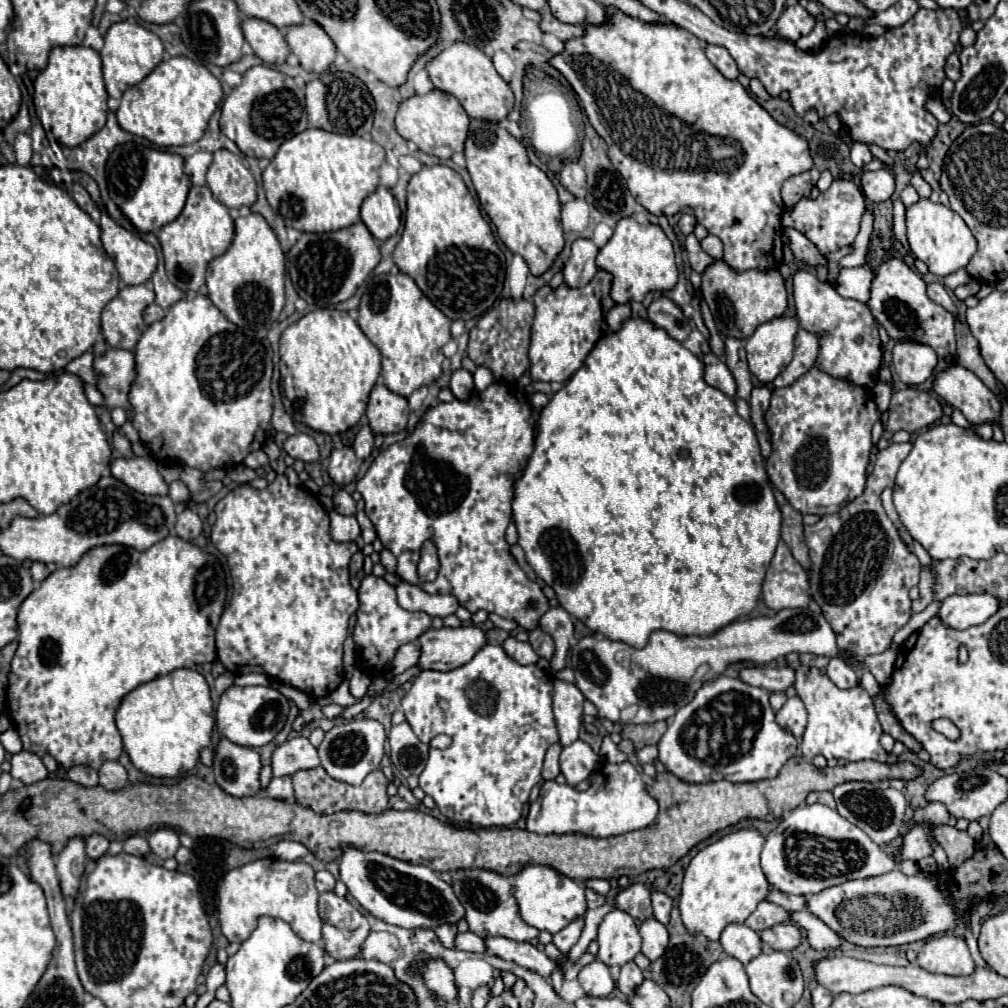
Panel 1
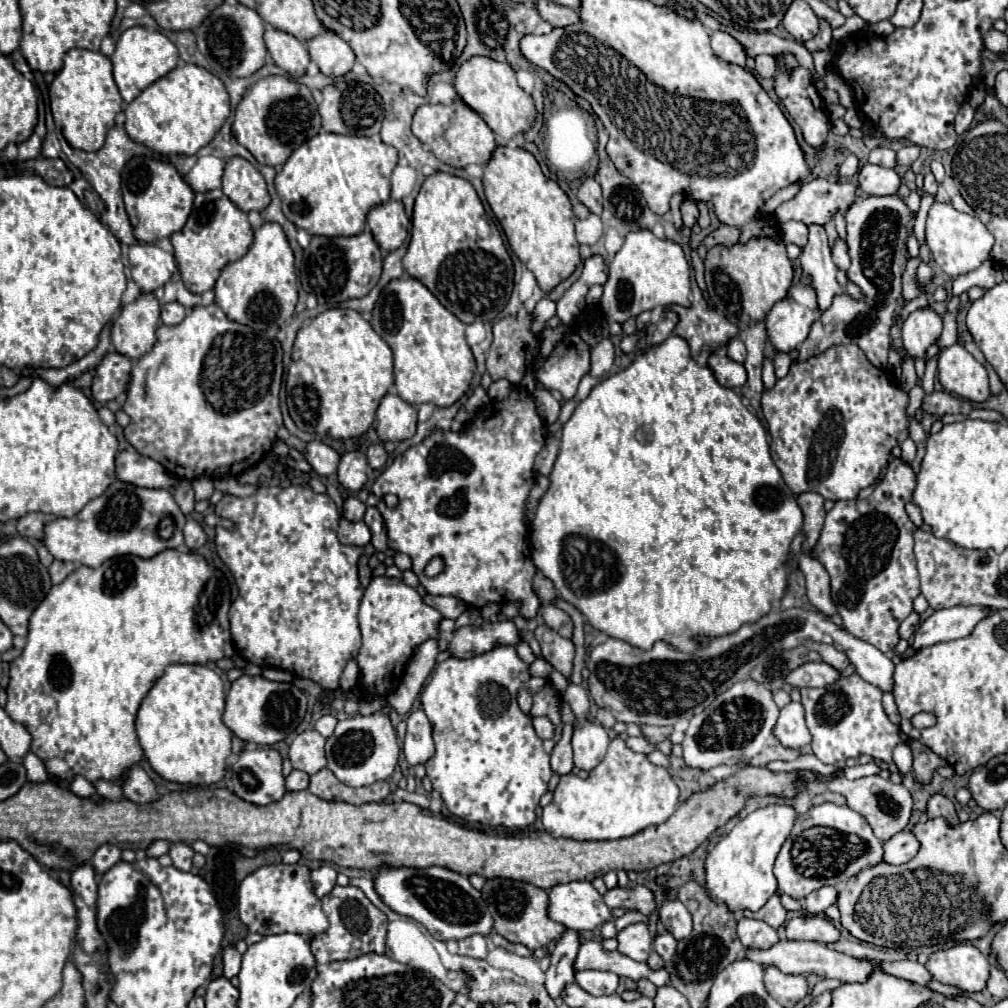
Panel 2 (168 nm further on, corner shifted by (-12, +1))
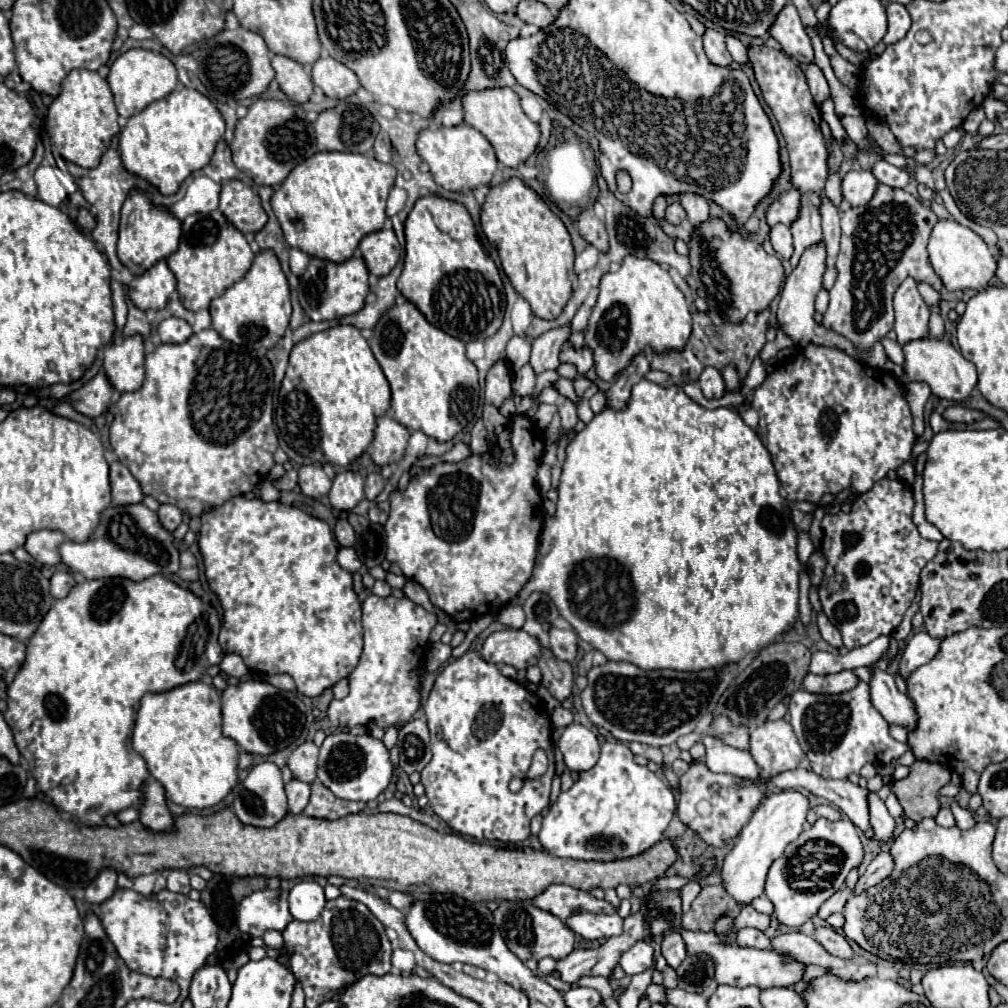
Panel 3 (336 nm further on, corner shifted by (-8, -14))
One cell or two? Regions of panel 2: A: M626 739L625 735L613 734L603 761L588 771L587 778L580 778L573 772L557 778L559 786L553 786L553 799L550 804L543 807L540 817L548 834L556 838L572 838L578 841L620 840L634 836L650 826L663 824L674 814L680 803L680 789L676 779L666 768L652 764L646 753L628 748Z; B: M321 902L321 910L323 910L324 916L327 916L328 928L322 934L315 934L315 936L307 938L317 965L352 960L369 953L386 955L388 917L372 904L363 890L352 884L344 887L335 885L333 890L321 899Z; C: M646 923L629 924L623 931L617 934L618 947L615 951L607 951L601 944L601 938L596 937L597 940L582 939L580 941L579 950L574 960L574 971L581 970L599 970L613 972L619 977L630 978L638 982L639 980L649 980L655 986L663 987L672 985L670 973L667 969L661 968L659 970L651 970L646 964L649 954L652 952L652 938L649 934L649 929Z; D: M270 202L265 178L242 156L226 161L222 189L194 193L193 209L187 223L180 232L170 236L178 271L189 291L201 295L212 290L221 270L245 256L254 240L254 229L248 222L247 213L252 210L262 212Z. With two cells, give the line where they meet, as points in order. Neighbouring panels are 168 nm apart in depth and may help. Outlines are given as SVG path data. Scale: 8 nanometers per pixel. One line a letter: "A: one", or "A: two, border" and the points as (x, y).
A: one
B: one
C: two, border (616, 950), (628, 955), (632, 959), (644, 962)
D: two, border (222, 189), (233, 202), (246, 213)

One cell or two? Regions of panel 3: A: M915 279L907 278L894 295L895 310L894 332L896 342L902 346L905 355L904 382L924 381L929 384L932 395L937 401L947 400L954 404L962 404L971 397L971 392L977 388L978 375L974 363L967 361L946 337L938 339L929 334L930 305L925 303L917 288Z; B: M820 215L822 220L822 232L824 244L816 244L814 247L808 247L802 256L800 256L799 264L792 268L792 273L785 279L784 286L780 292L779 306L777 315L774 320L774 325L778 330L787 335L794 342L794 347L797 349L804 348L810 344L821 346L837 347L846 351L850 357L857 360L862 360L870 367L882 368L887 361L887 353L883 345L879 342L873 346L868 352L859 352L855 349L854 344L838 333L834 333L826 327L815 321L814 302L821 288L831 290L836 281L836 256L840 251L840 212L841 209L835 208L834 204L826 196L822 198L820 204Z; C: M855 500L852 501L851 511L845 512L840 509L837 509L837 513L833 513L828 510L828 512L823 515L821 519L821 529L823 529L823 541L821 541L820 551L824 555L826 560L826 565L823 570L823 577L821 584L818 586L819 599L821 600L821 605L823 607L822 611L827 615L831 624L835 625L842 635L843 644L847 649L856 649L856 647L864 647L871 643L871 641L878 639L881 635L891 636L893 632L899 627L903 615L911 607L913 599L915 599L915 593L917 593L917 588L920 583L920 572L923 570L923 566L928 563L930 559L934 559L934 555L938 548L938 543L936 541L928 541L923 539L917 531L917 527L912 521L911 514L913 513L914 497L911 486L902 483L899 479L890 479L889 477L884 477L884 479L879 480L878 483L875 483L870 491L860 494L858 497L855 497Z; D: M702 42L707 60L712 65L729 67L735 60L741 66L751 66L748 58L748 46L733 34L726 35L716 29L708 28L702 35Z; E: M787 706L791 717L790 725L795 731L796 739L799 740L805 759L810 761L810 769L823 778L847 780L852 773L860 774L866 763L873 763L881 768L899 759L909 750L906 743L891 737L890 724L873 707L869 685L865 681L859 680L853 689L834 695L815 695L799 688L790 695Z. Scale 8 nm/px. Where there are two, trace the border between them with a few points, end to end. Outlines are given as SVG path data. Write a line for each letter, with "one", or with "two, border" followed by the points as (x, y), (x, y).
A: two, border (930, 336), (911, 340), (902, 346)
B: two, border (824, 244), (825, 269), (822, 274), (823, 286)
C: one
D: two, border (726, 35), (725, 47), (734, 59)
E: one

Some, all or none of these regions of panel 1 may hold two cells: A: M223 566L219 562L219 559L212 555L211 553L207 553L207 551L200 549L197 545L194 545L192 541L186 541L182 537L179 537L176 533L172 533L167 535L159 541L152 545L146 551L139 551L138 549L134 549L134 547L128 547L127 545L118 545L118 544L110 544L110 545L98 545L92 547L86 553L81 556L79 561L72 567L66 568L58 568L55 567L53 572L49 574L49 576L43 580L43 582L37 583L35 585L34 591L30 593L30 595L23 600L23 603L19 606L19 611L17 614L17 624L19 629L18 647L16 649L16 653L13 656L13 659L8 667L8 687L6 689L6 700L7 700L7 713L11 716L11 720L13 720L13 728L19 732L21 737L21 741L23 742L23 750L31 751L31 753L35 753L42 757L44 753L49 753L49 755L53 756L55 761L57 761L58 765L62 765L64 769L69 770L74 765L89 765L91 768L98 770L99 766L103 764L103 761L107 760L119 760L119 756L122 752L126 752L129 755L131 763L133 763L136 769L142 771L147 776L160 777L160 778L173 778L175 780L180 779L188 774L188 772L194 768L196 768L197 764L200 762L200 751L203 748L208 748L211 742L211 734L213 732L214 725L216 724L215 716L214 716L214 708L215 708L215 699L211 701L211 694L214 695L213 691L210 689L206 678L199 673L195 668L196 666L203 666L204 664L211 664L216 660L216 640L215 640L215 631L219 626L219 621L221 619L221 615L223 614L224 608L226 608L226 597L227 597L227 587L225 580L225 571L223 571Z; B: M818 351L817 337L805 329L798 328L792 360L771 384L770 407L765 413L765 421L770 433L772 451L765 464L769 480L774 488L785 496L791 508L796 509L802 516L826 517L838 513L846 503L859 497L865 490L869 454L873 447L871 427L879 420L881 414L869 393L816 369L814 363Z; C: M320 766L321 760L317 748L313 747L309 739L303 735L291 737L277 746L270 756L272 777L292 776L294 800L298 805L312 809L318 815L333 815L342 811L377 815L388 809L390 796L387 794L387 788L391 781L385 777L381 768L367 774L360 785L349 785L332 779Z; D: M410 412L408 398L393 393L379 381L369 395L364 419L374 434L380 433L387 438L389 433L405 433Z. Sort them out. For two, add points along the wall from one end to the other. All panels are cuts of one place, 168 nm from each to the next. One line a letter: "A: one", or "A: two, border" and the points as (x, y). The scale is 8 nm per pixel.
A: two, border (194, 669), (175, 668), (142, 682), (120, 699), (114, 720), (124, 751)
B: two, border (814, 366), (809, 368), (789, 386), (771, 387)
C: two, border (319, 766), (298, 770), (292, 776)
D: one

